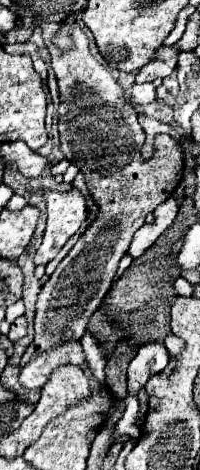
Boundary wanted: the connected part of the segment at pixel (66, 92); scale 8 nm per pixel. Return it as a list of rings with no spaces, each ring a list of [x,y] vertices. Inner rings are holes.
[[[74,26],[74,48],[70,52],[58,52],[54,48],[54,44],[50,44],[48,48],[52,50],[52,68],[54,68],[54,74],[58,78],[58,88],[60,88],[58,132],[60,132],[62,152],[84,174],[86,186],[88,186],[90,196],[94,198],[94,202],[98,206],[98,212],[96,212],[96,220],[84,230],[84,234],[80,234],[74,248],[56,266],[54,274],[42,286],[42,292],[38,294],[36,318],[34,318],[34,340],[26,348],[26,352],[22,354],[20,368],[26,366],[38,354],[42,354],[46,350],[52,350],[52,348],[56,348],[64,342],[80,340],[84,336],[88,318],[100,306],[100,302],[106,296],[110,284],[114,282],[118,262],[126,254],[134,232],[144,224],[144,218],[150,212],[154,212],[154,208],[158,204],[162,204],[164,200],[168,200],[172,196],[172,192],[176,190],[176,186],[182,178],[182,170],[184,170],[184,162],[182,162],[182,154],[178,150],[178,142],[168,134],[156,136],[152,158],[148,158],[148,160],[142,158],[140,146],[144,146],[146,134],[144,134],[144,130],[142,130],[142,126],[136,118],[136,112],[134,112],[132,104],[124,98],[122,88],[116,84],[116,80],[112,78],[108,68],[104,68],[102,64],[98,64],[92,58],[90,50],[88,50],[86,34],[78,26]]]

